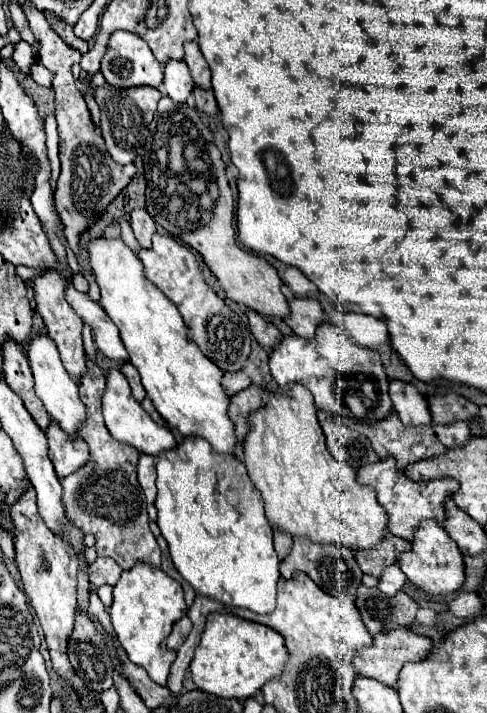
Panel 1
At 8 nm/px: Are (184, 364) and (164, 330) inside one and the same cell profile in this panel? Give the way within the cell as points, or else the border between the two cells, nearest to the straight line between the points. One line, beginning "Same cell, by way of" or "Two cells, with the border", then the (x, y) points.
Same cell, by way of (172, 346)

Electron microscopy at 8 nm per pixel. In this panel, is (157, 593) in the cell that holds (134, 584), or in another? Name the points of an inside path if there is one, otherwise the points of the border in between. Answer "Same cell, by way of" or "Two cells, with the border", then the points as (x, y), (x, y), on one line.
Same cell, by way of (144, 591)

